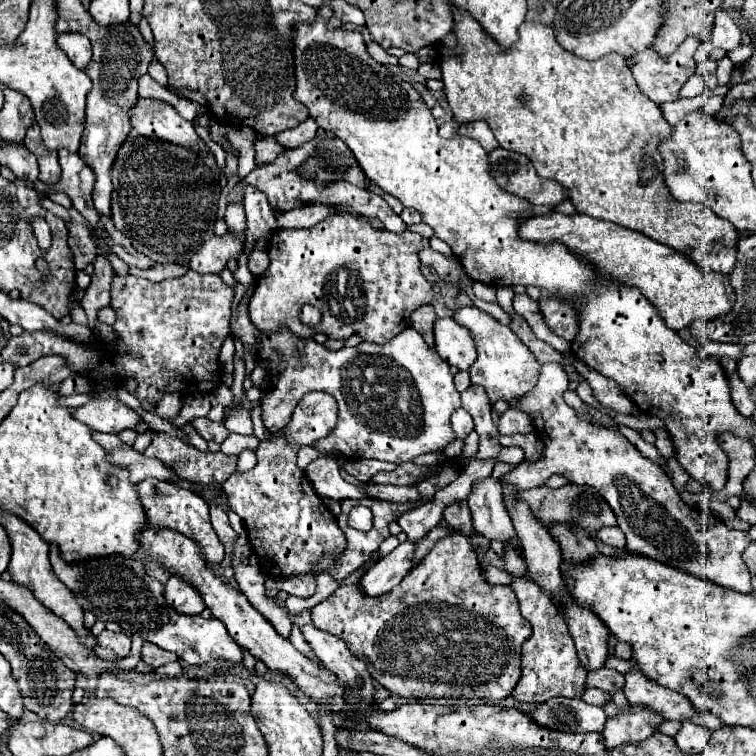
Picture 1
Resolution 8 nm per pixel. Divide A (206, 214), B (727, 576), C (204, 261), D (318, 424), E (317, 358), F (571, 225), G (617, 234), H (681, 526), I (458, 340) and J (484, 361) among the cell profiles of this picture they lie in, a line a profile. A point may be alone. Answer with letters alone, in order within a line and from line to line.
A
B H
C
D
E
F G
I
J

